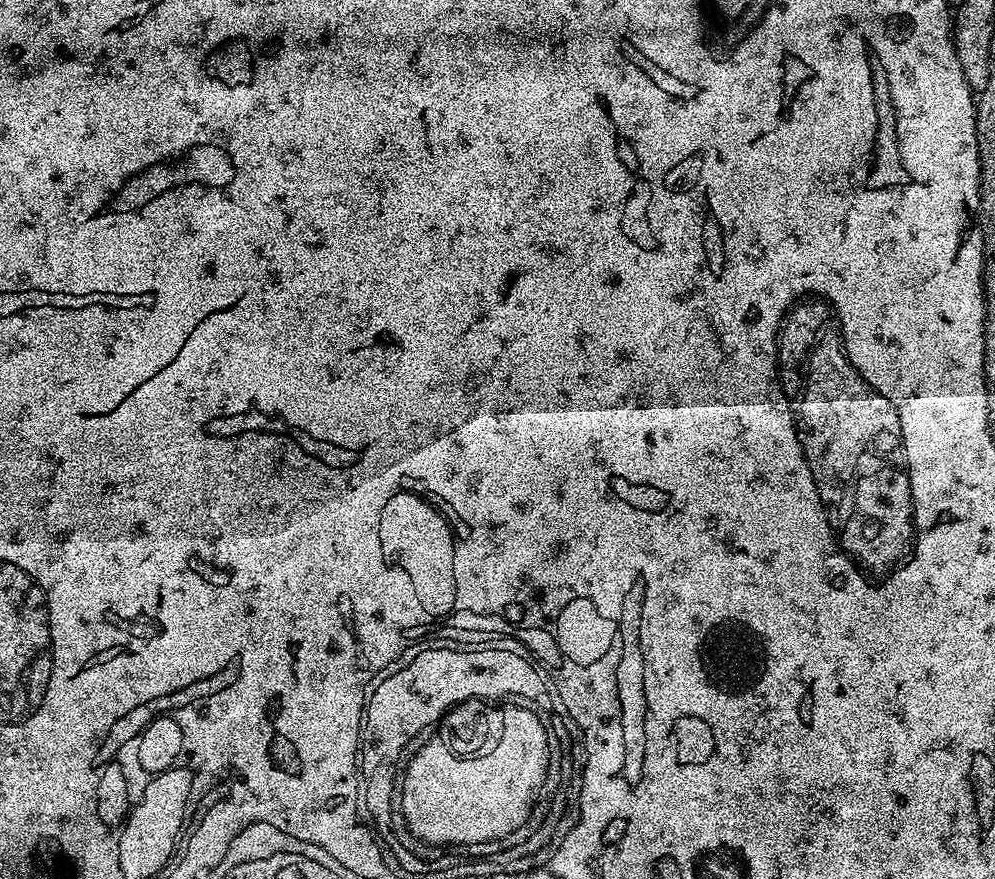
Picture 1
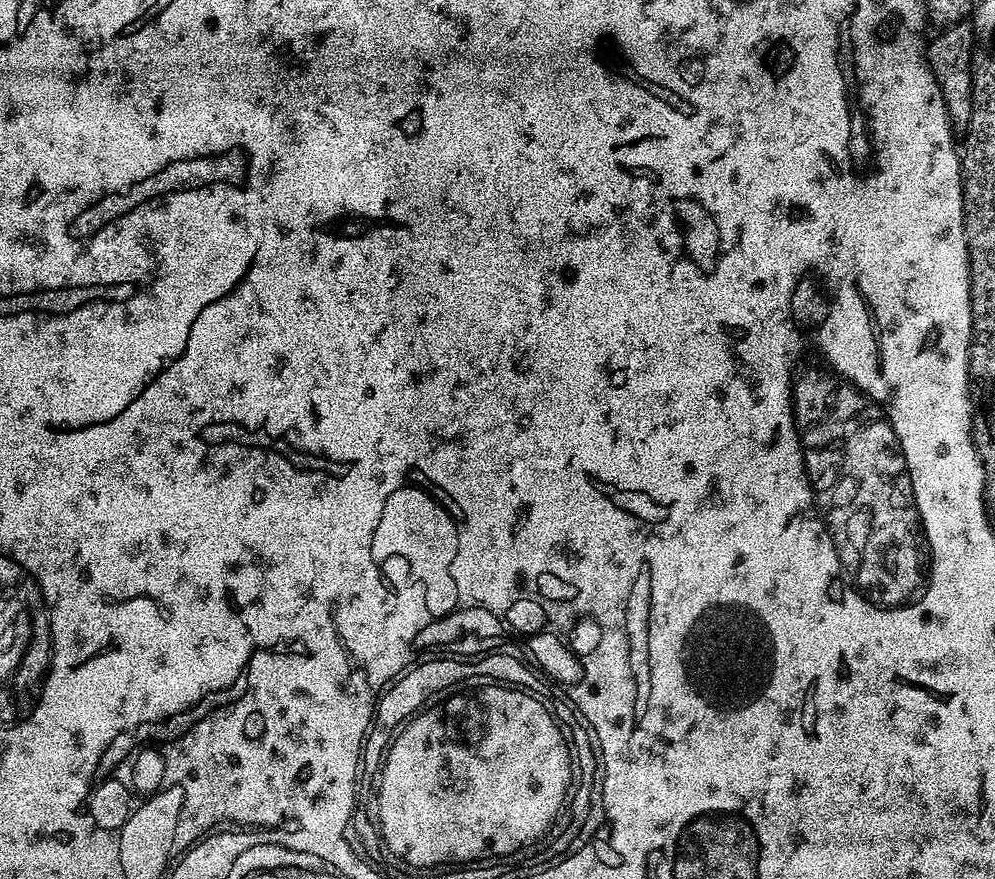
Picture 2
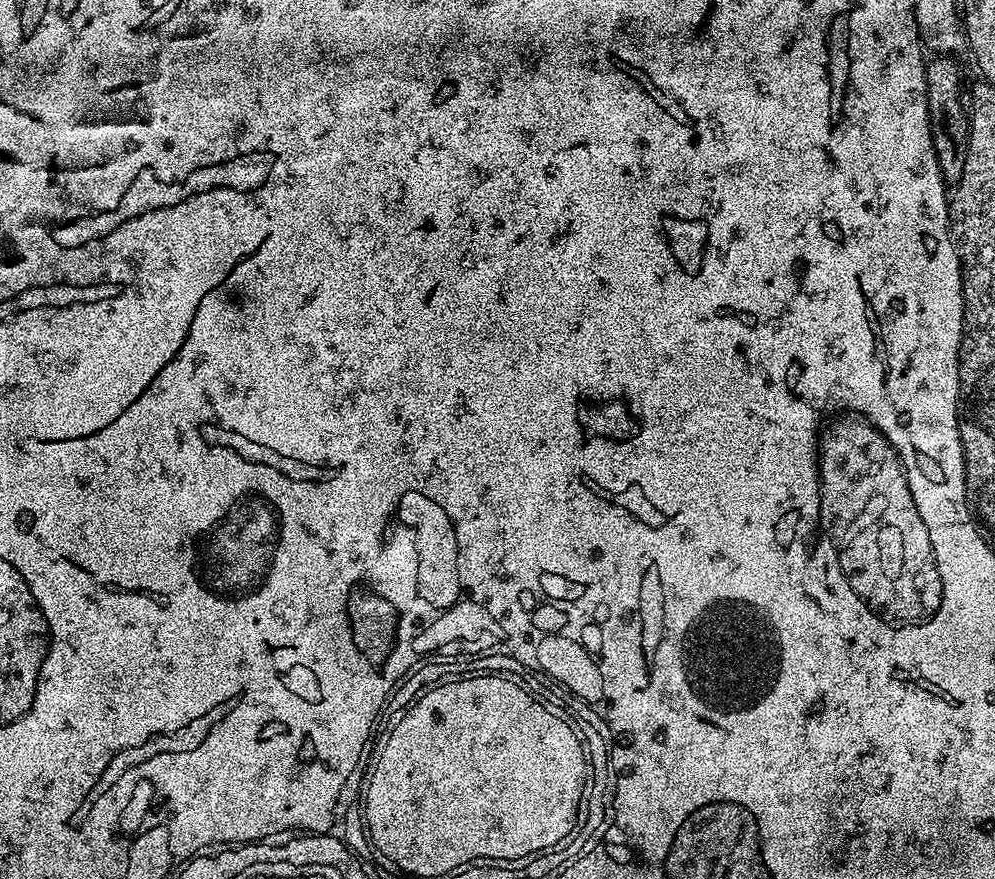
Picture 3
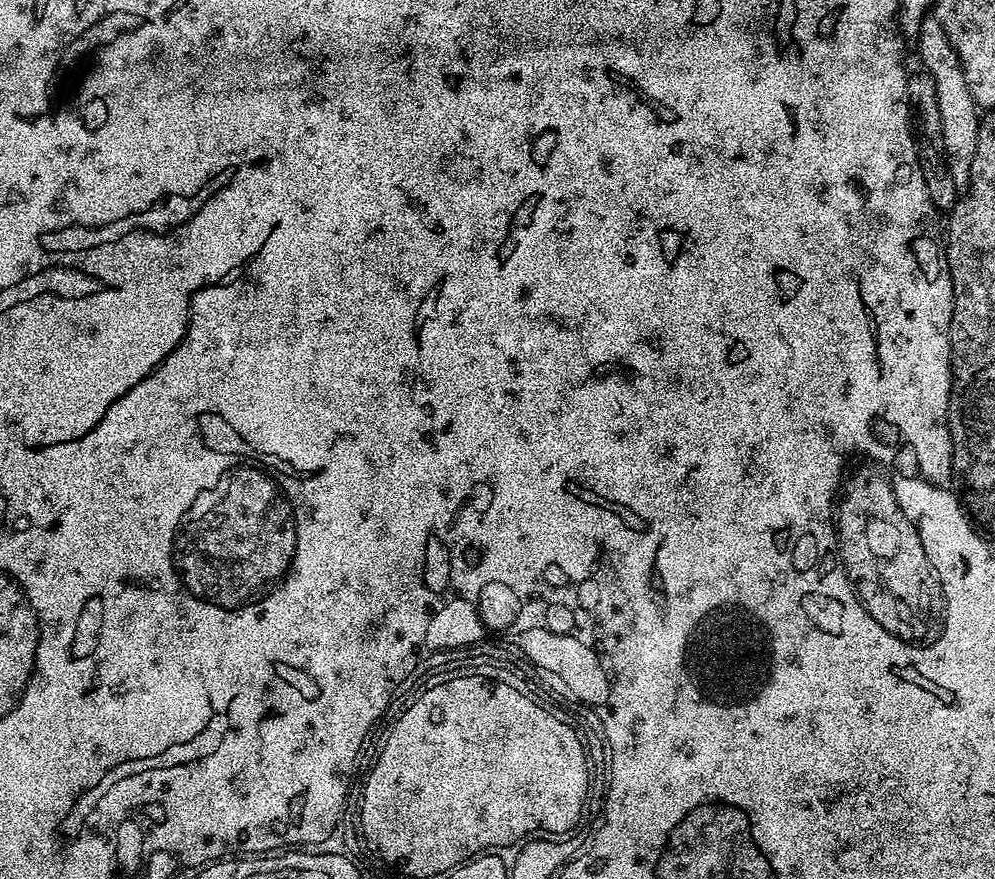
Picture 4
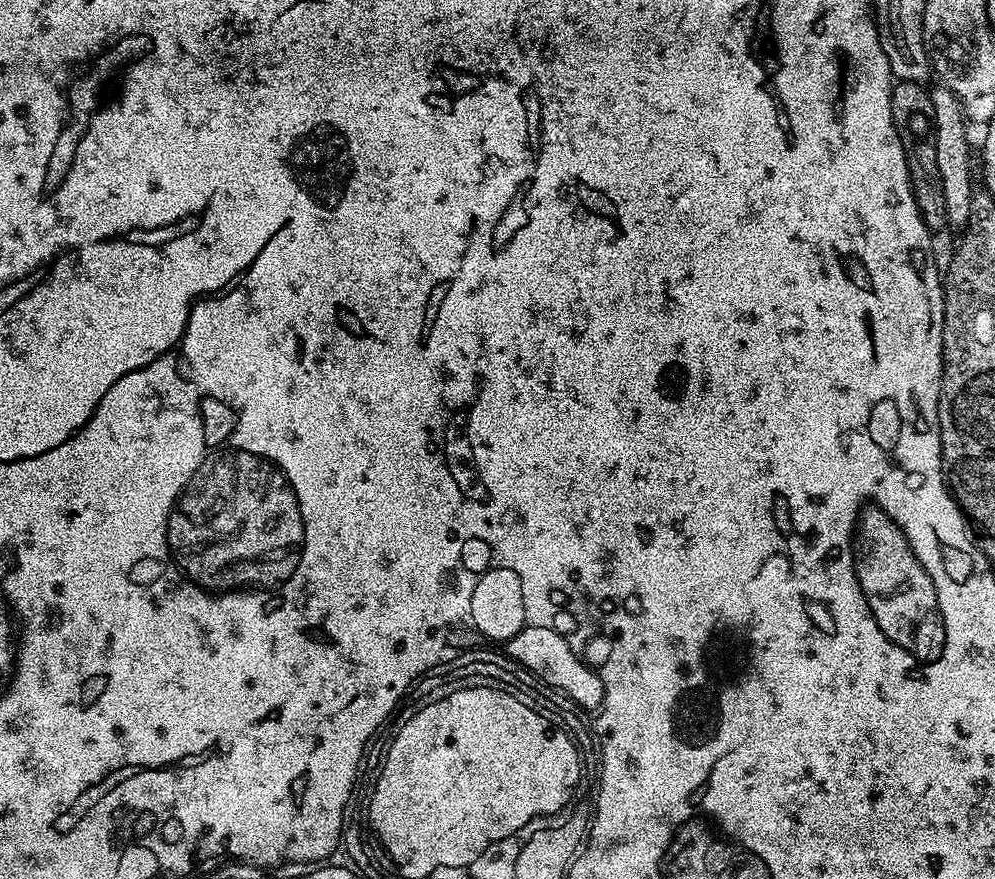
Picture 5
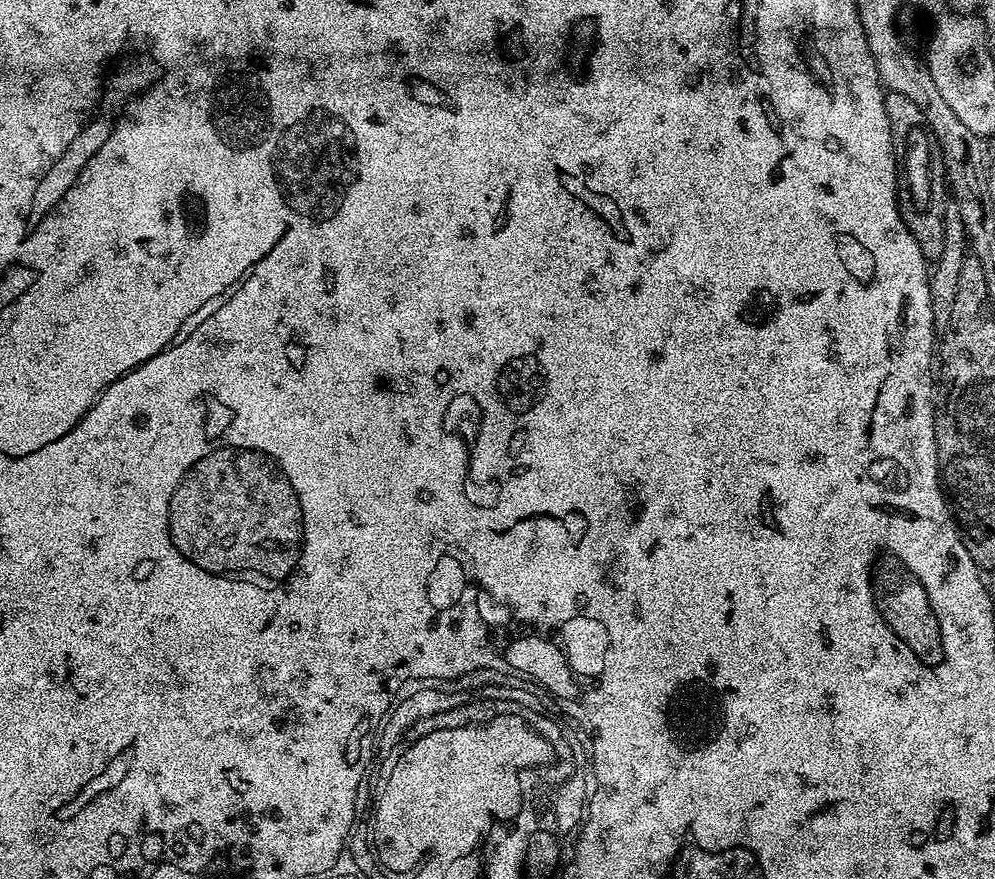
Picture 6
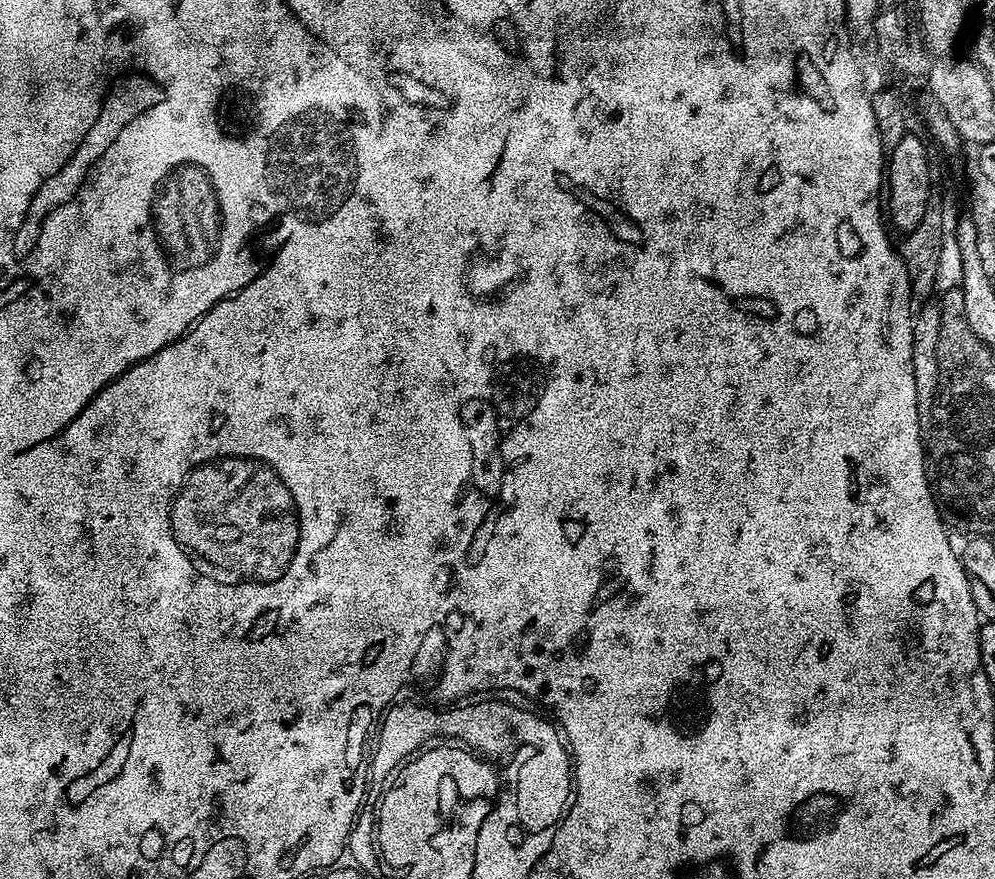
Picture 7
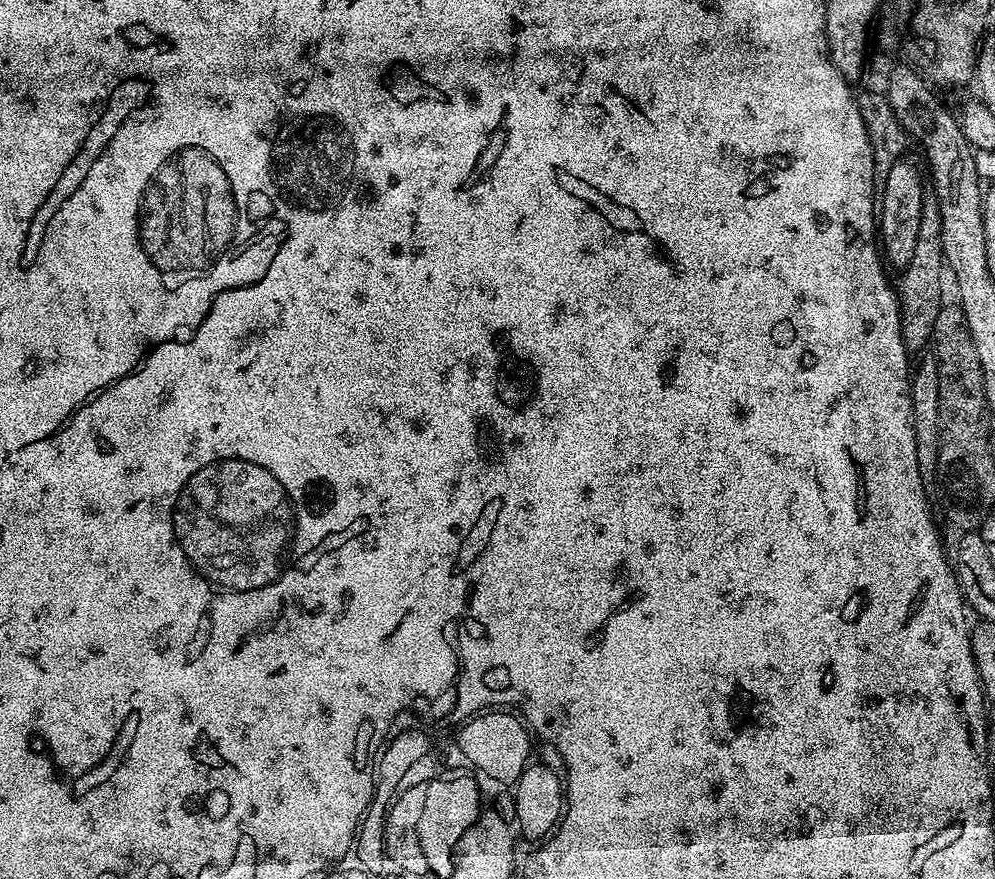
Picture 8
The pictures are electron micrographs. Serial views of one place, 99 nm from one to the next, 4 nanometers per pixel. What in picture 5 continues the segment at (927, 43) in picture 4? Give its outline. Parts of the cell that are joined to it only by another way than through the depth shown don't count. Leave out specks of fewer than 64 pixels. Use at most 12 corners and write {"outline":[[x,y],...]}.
{"outline":[[943,84],[931,89],[932,151],[945,223],[972,213],[967,119]]}

